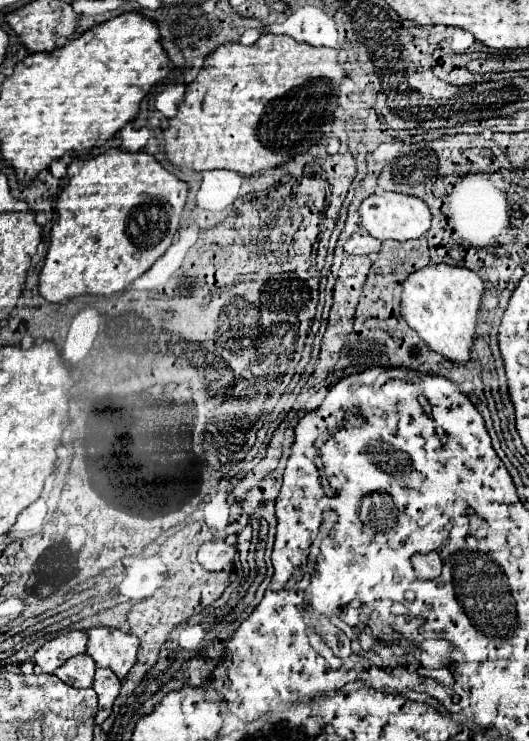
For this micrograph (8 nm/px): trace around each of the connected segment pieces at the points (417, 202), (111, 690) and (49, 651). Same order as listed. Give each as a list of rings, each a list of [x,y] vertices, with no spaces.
[[[384,192],[384,194],[372,194],[362,202],[360,218],[362,218],[362,226],[370,232],[370,236],[378,240],[400,240],[402,242],[410,238],[420,238],[424,232],[428,232],[432,214],[426,202],[422,202],[420,198],[398,194],[398,192]]]
[[[98,668],[94,678],[94,690],[100,698],[96,724],[102,724],[110,716],[114,700],[120,694],[120,680],[114,676],[114,672],[110,672],[110,668]]]
[[[70,630],[60,634],[36,650],[34,662],[42,668],[42,672],[54,672],[68,658],[86,652],[86,640],[86,630]]]

